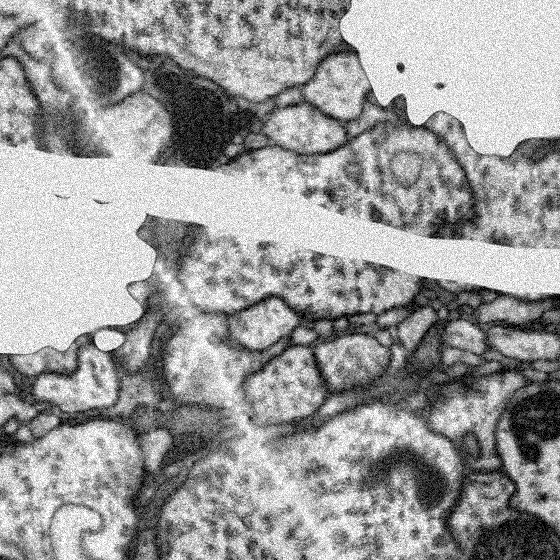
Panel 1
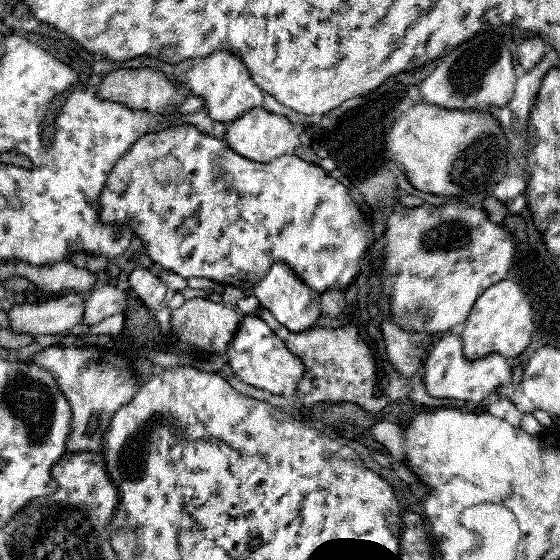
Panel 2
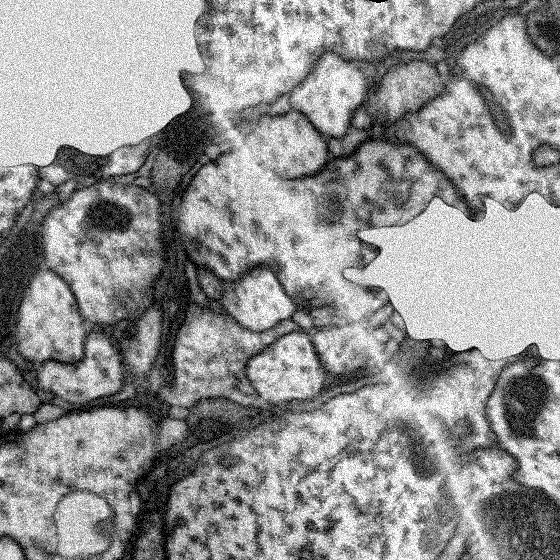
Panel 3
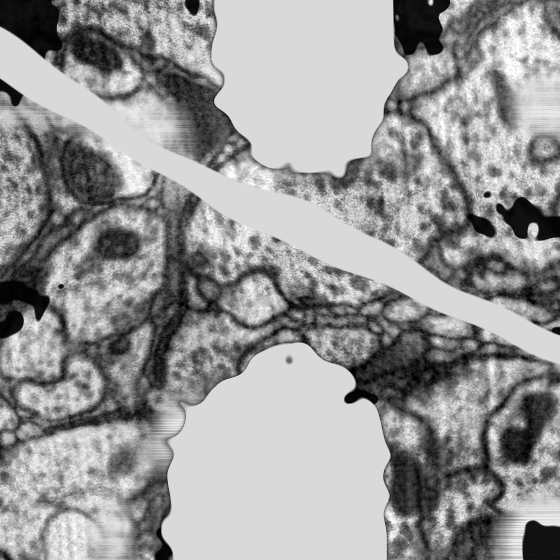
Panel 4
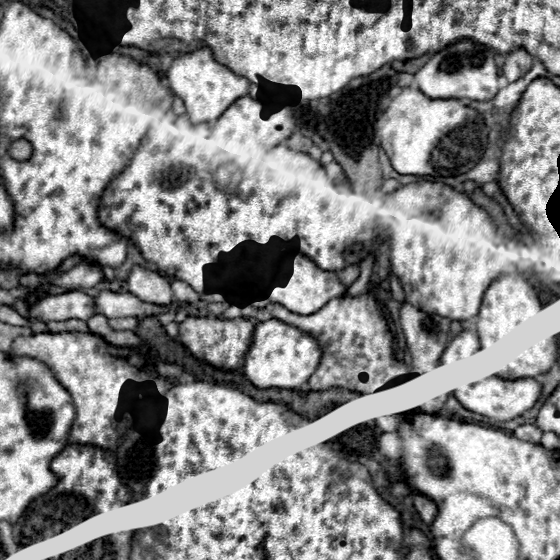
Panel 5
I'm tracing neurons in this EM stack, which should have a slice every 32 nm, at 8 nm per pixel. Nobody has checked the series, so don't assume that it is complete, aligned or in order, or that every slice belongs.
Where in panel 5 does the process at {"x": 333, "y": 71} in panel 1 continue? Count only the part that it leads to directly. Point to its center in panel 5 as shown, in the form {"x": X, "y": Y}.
{"x": 209, "y": 88}

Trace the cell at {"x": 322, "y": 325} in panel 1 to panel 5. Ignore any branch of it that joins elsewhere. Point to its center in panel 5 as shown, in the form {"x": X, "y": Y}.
{"x": 357, "y": 347}

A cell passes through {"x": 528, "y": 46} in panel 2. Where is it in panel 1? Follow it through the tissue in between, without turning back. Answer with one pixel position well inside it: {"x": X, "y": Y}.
{"x": 37, "y": 40}

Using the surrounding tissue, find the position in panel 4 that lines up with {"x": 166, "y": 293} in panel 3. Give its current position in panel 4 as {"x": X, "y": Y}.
{"x": 162, "y": 305}

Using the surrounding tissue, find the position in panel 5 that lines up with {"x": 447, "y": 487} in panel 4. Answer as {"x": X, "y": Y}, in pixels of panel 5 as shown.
{"x": 103, "y": 460}

